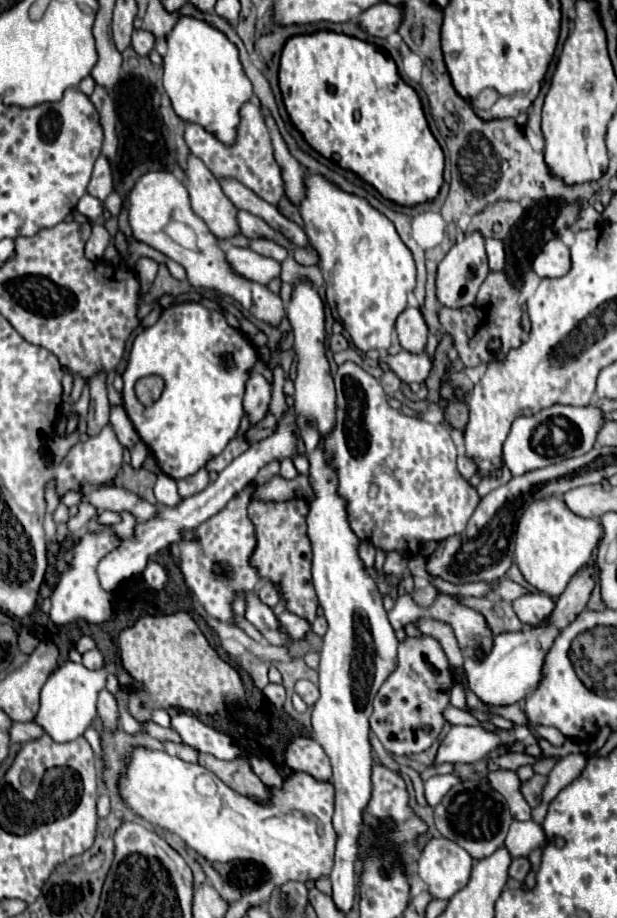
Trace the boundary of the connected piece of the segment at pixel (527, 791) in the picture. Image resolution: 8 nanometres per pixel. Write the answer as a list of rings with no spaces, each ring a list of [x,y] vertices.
[[[534,774],[530,780],[520,784],[520,792],[532,808],[536,808],[540,804],[540,796],[542,796],[544,786],[546,786],[546,776],[542,776],[542,774]]]

